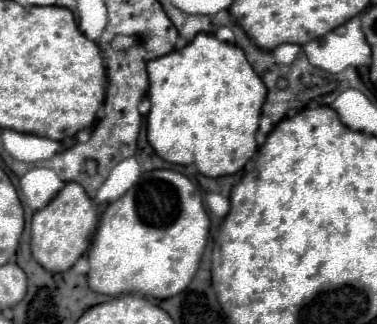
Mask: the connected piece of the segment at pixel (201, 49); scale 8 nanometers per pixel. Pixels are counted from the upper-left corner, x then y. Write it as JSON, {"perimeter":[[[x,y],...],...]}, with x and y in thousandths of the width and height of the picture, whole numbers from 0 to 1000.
{"perimeter":[[[531,102],[488,151],[467,151],[435,176],[393,188],[393,238],[393,306],[403,318],[387,361],[393,435],[435,497],[515,509],[546,546],[589,546],[637,528],[679,472],[679,404],[690,336],[706,306],[706,269],[631,139],[594,133],[570,108]]]}

